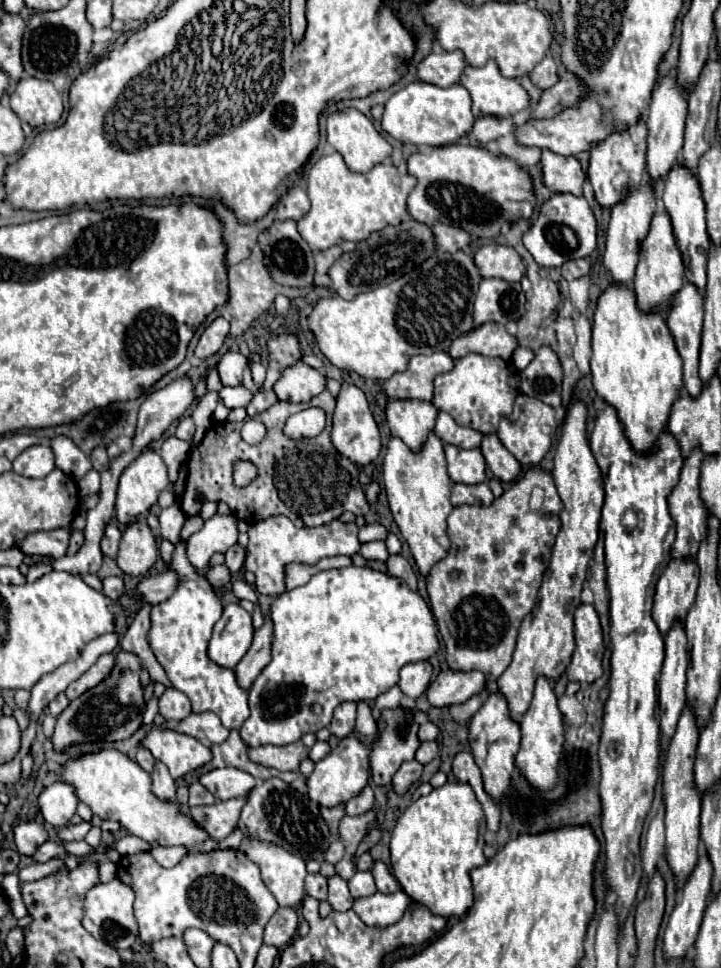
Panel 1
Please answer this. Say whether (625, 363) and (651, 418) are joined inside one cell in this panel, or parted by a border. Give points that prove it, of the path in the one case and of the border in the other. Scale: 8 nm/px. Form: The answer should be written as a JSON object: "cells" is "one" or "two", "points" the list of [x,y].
{"cells":"one","points":[[651,389]]}

